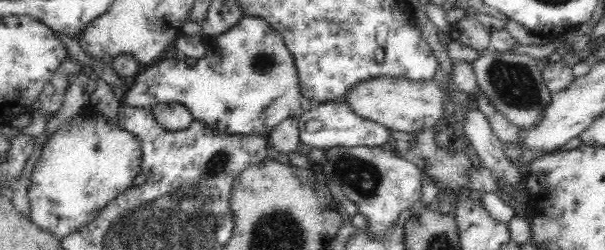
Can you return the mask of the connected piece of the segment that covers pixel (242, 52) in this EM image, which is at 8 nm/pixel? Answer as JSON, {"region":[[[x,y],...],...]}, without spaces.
{"region":[[[244,16],[237,25],[231,27],[226,33],[217,35],[217,37],[204,37],[202,38],[202,43],[203,46],[205,46],[205,54],[200,58],[197,58],[197,62],[193,67],[183,64],[181,57],[175,57],[155,62],[148,69],[145,69],[143,73],[138,73],[134,79],[133,85],[125,91],[121,101],[119,101],[119,109],[128,107],[151,109],[158,103],[177,102],[189,109],[193,120],[206,123],[209,127],[217,128],[218,130],[227,132],[231,135],[249,135],[250,133],[256,133],[257,135],[268,136],[278,123],[281,123],[287,118],[301,119],[310,116],[312,109],[321,104],[321,101],[315,101],[314,99],[303,95],[301,80],[299,80],[299,74],[297,74],[297,68],[295,68],[295,58],[293,58],[293,54],[289,52],[283,37],[277,31],[273,30],[273,28],[269,26],[269,23],[262,18]]]}

